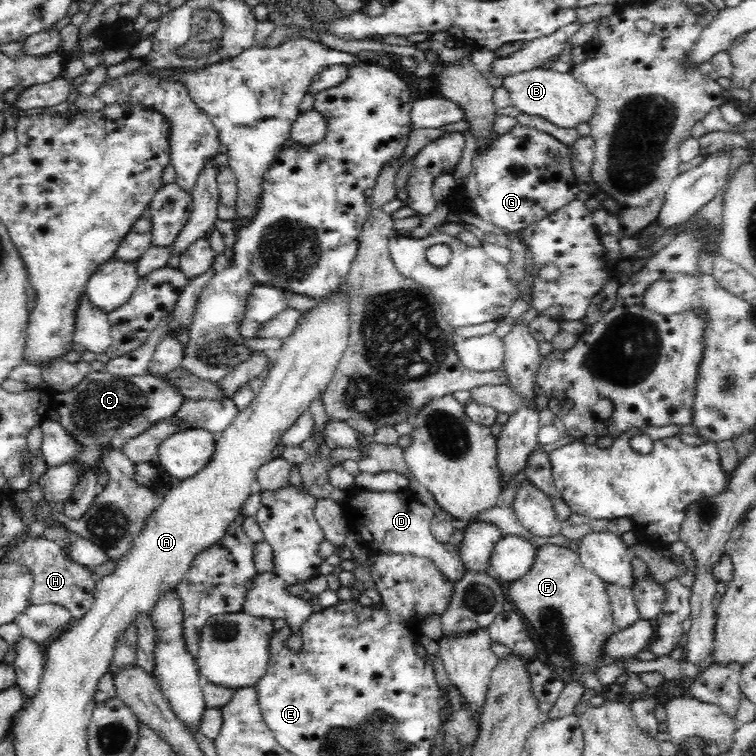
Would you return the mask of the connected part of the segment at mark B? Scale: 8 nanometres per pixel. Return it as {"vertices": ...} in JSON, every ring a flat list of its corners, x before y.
{"vertices":[[534,68,530,71,506,76,502,87,510,93,512,106,521,113,540,116,560,128,574,128,582,122,589,124,598,107,598,98,593,96,582,82,574,79,571,72,566,74,556,70]]}

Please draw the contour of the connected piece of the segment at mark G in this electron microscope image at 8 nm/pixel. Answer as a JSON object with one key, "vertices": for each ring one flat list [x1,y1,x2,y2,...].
{"vertices":[[516,123,509,132,498,135,483,153,473,158,468,181,461,187,455,186,446,198,444,203,448,207,451,206,450,212,464,210,496,226,517,231,520,226,532,224,562,208,571,200,576,200,576,195,581,191,573,172,569,147,537,128]]}

